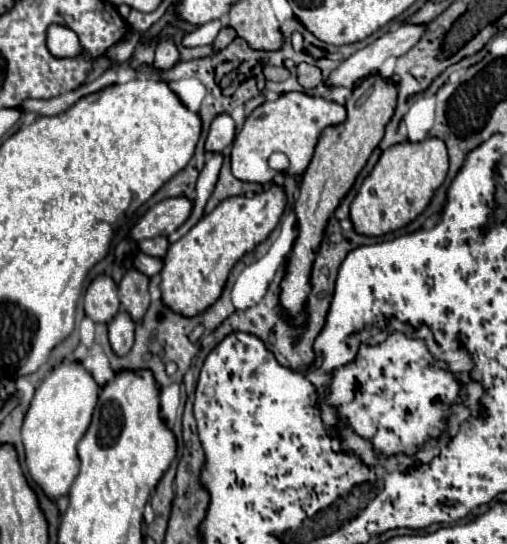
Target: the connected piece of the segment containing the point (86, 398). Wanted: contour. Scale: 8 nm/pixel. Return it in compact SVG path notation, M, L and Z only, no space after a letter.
M73 360L65 366L55 366L51 374L43 378L29 404L21 428L27 466L33 480L53 500L67 494L75 476L79 474L79 458L75 446L91 422L91 414L97 404L97 394L99 386L93 380L91 372L85 370L81 362Z

